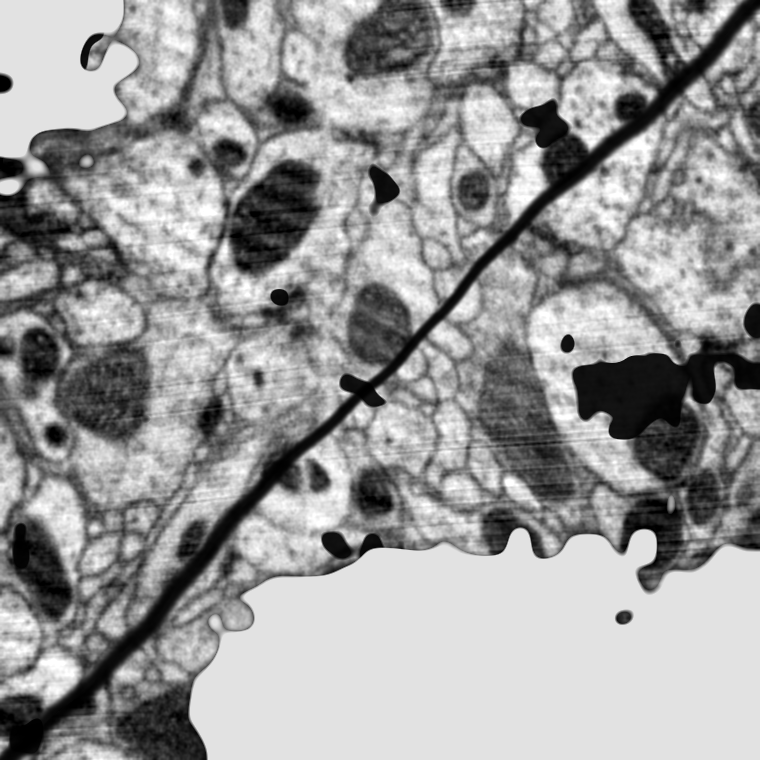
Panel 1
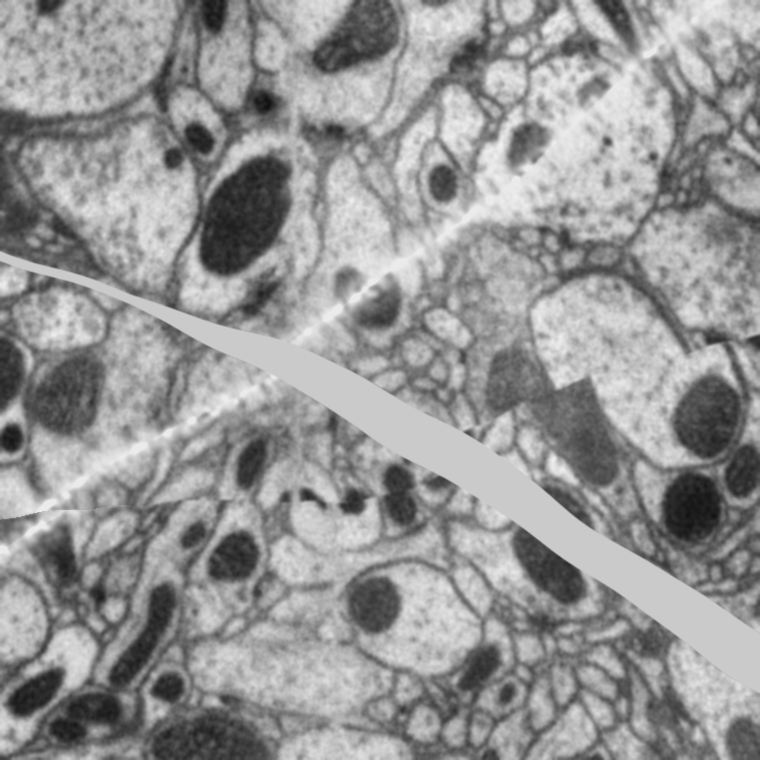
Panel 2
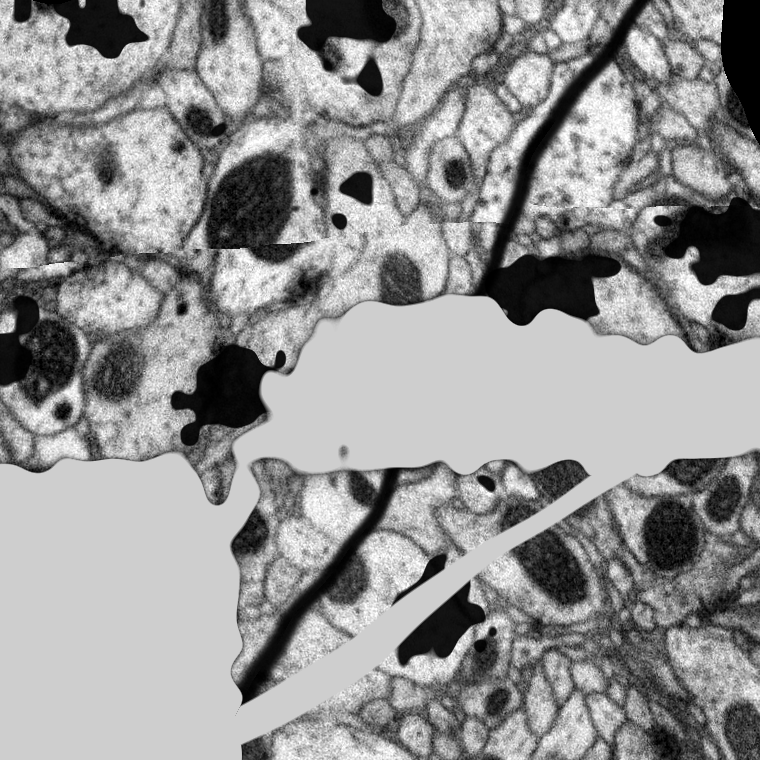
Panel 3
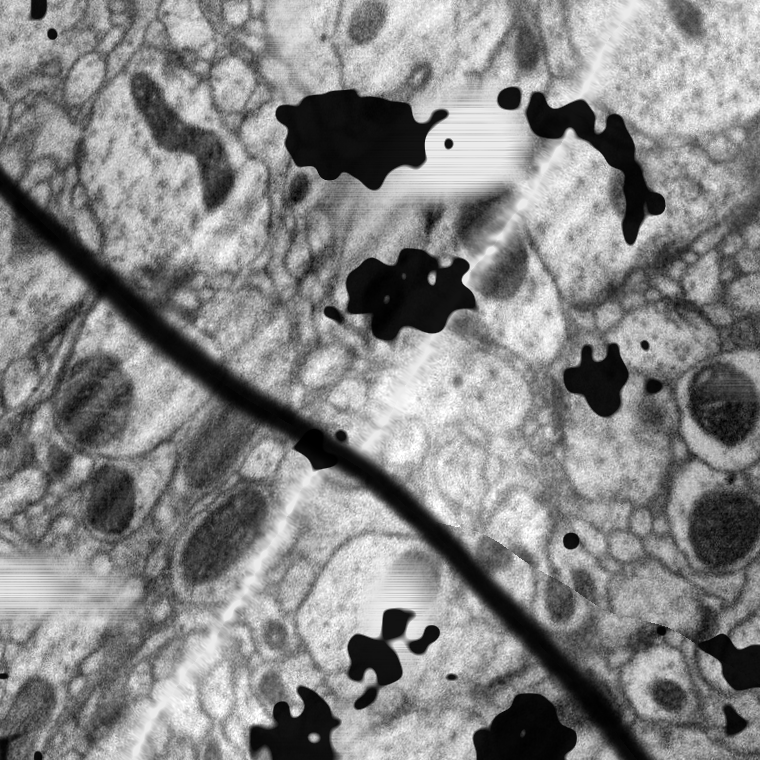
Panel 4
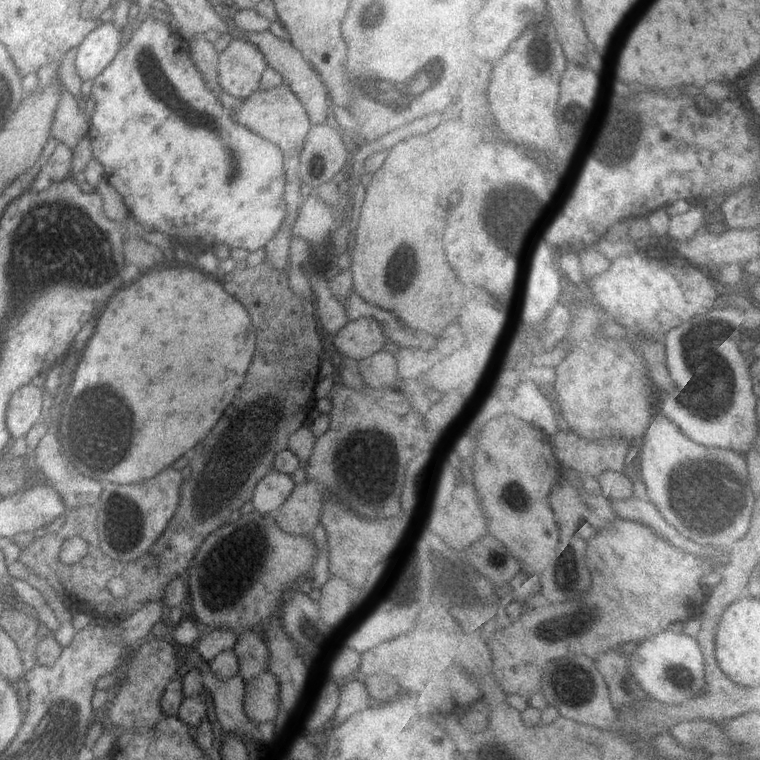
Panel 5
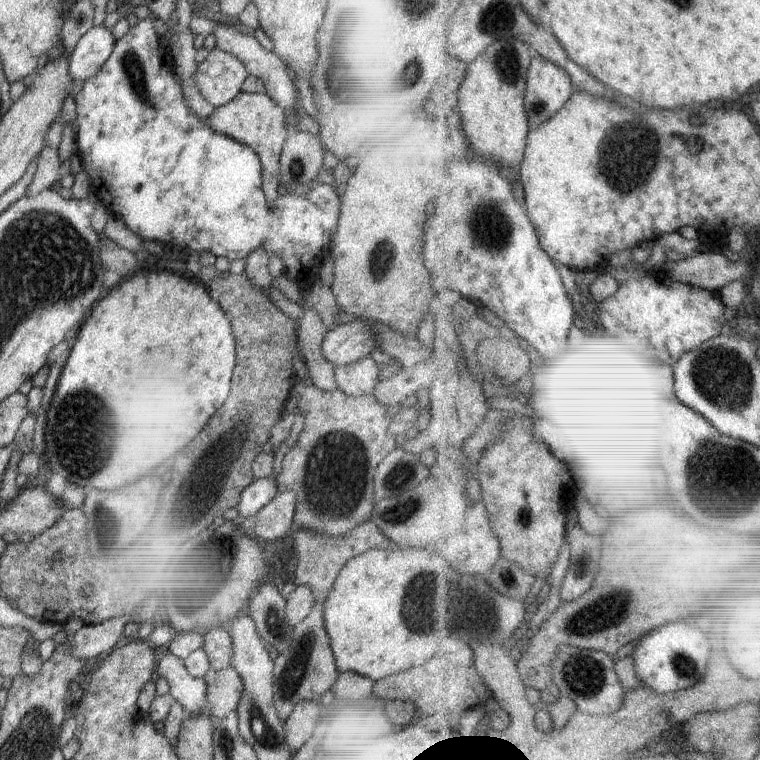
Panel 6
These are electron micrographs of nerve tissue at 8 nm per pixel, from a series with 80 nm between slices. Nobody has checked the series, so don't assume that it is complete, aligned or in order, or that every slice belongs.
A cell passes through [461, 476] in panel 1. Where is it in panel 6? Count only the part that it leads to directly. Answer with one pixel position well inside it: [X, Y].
[274, 520]

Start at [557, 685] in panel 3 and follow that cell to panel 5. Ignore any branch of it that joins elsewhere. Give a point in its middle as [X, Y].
[249, 651]

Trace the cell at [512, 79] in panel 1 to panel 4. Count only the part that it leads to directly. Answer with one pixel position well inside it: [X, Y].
[231, 81]

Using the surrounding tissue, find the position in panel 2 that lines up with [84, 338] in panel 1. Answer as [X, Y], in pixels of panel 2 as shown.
[41, 339]

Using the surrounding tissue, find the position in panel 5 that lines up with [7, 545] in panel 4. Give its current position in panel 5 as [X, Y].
[20, 564]

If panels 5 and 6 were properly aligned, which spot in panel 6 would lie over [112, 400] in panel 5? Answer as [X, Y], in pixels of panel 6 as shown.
[96, 408]

